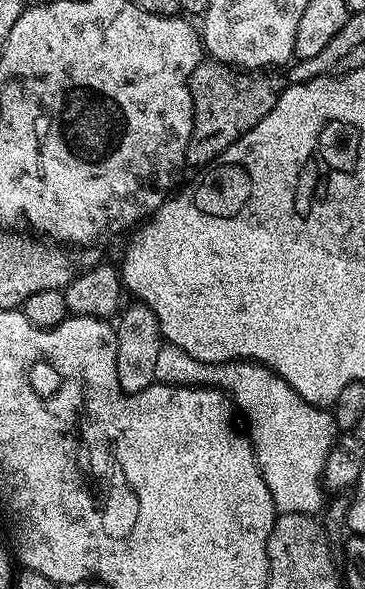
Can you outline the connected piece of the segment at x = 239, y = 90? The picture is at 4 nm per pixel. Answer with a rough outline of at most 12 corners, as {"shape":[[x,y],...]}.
{"shape":[[202,59],[189,75],[185,164],[208,166],[275,106],[253,70]]}

